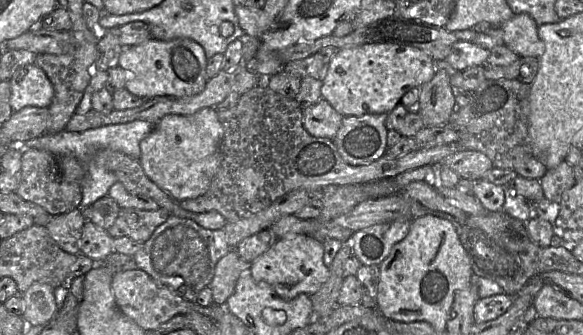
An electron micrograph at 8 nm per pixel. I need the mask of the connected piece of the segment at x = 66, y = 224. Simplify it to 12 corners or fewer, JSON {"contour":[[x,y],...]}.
{"contour":[[81,209],[52,216],[45,227],[62,250],[82,254]]}

